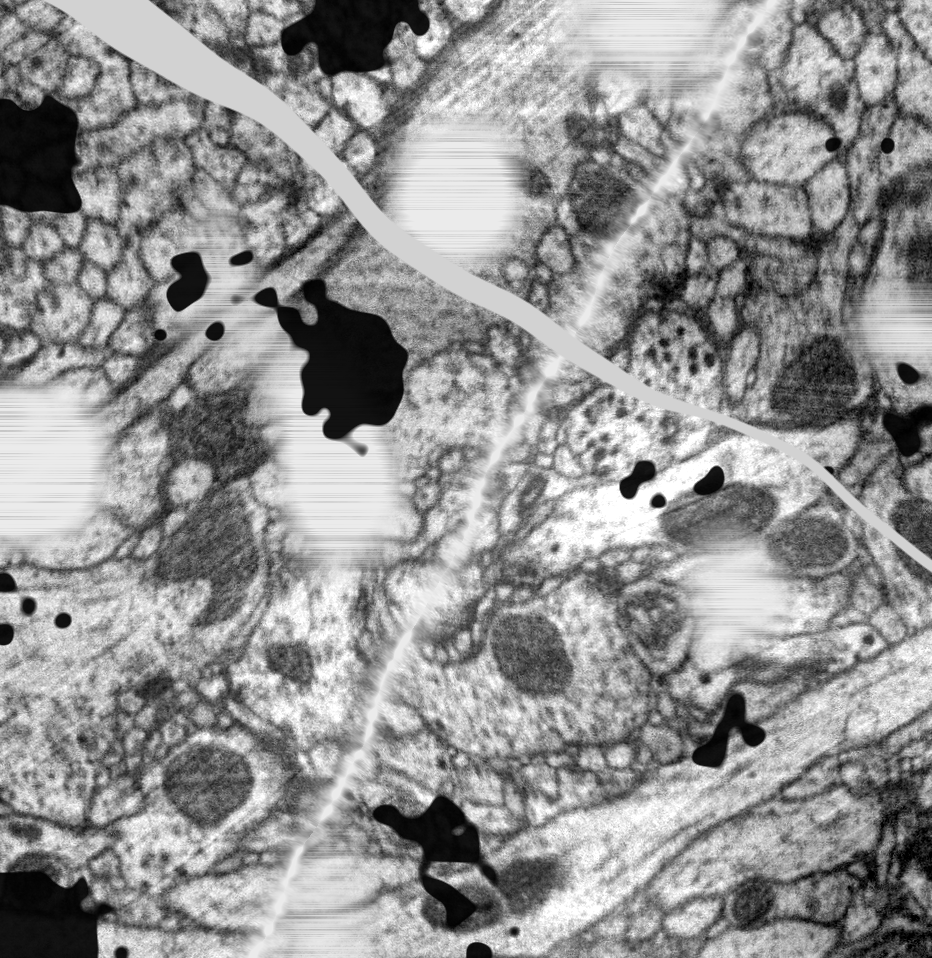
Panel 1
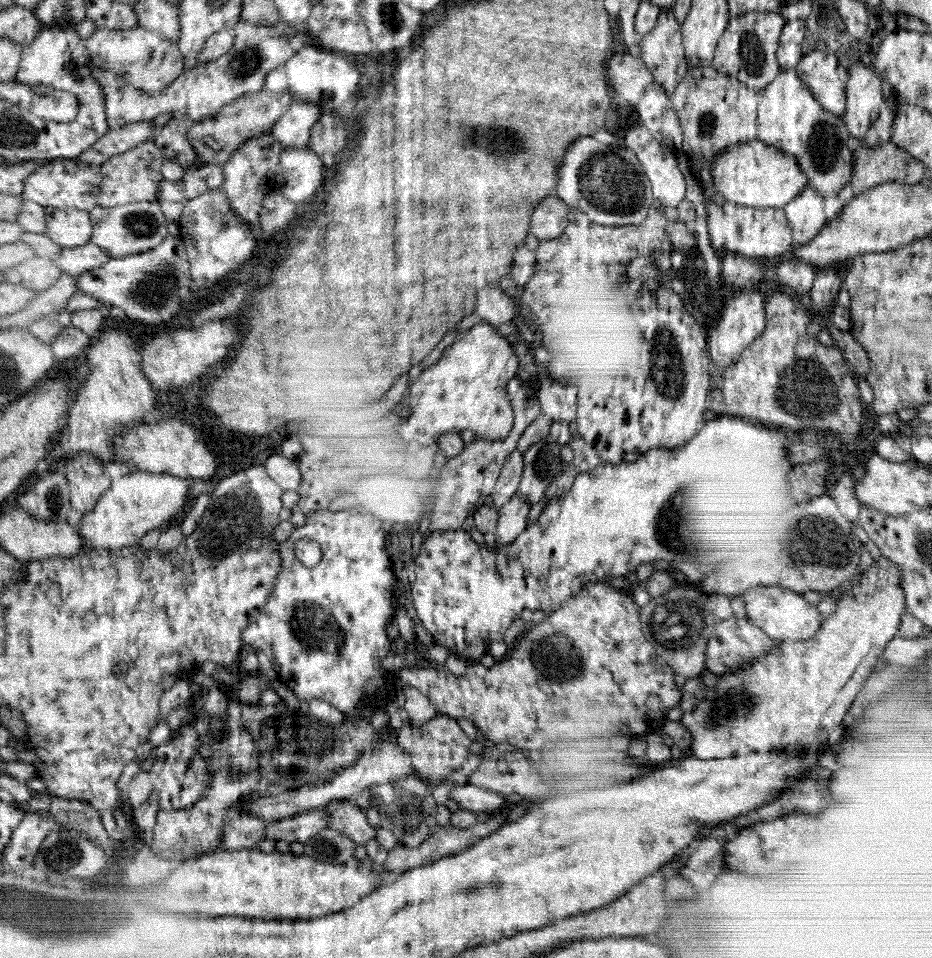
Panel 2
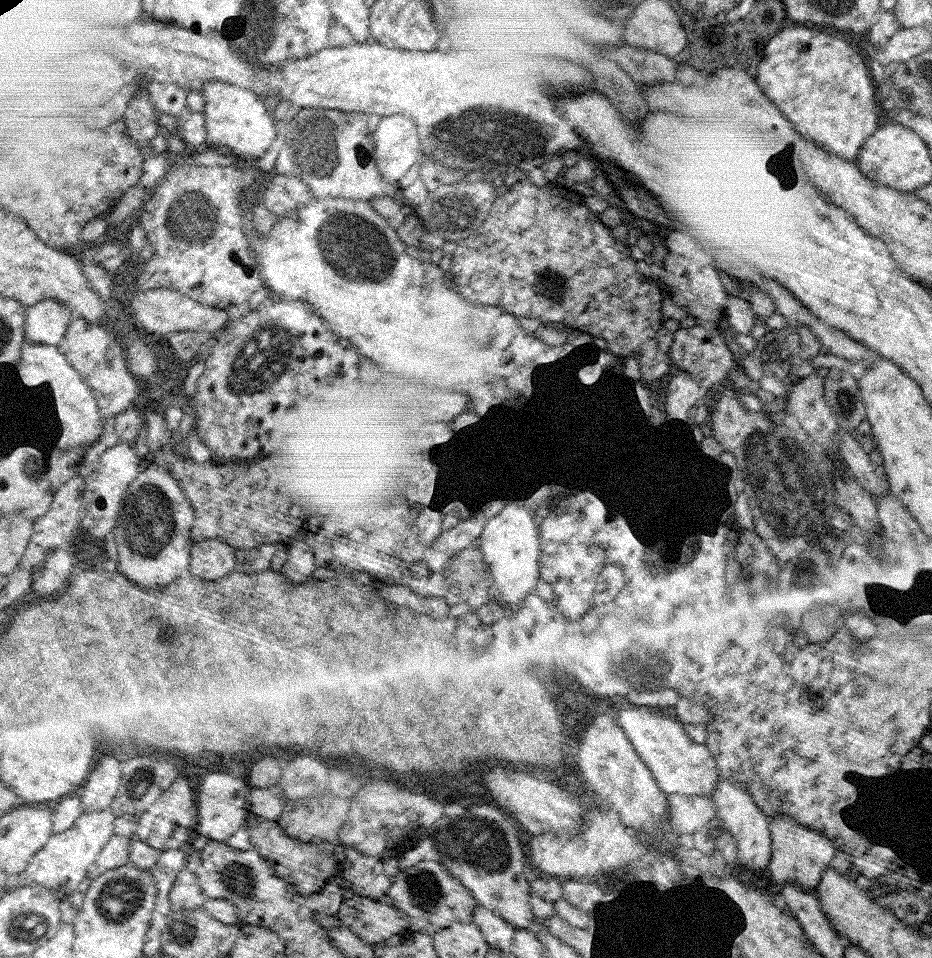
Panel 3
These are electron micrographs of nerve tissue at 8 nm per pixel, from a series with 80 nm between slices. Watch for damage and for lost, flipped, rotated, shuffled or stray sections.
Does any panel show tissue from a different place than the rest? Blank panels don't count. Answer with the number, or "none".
none

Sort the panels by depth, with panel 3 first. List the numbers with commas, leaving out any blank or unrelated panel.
3, 2, 1

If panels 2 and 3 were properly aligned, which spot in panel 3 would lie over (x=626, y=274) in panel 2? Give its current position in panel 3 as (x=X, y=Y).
(x=218, y=452)

